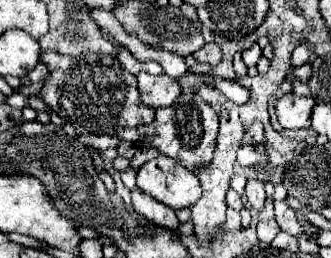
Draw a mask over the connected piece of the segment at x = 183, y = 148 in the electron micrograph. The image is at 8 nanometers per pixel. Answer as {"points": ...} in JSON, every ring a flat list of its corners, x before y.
{"points":[[182,94,172,106,168,108,156,108,154,122,138,128,118,128,116,136,120,140,126,140,130,144,144,144,154,146,160,154,166,154,170,158,176,158,184,168,192,170,194,166,202,166,210,162,210,156,214,152,214,140,218,134,218,116,214,116,214,110,202,102,196,94]]}

